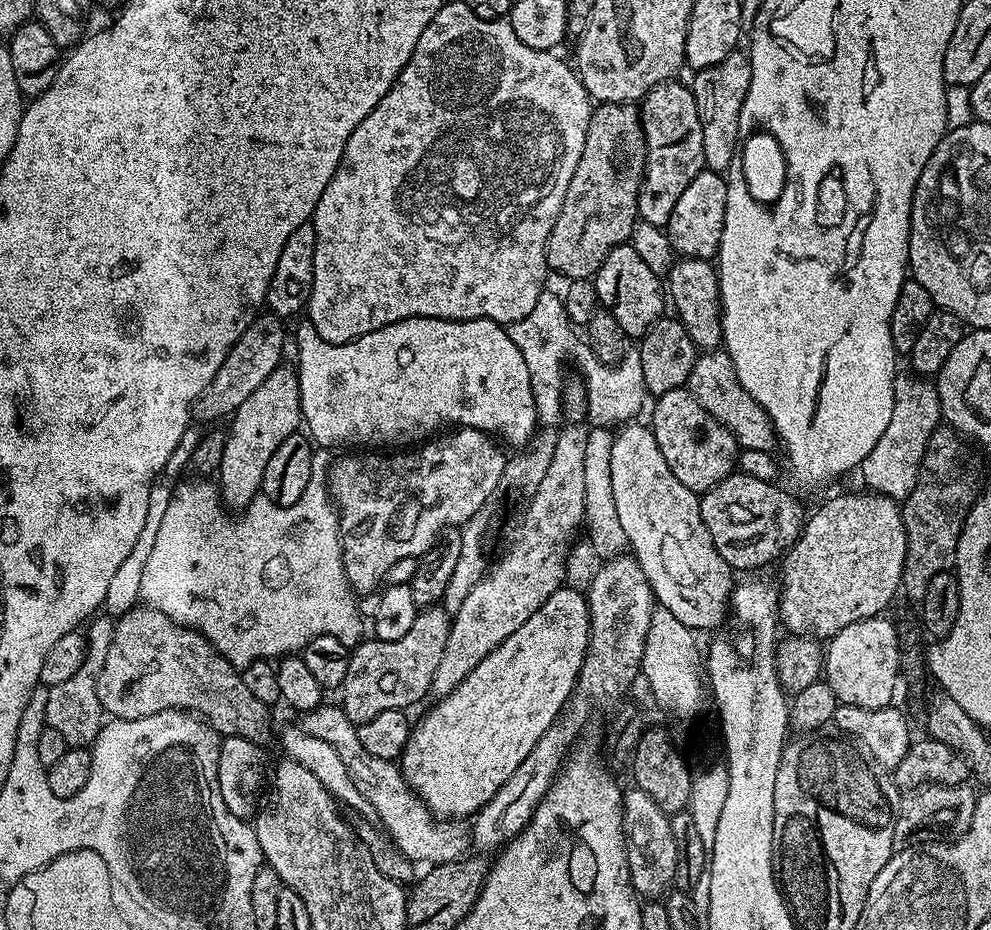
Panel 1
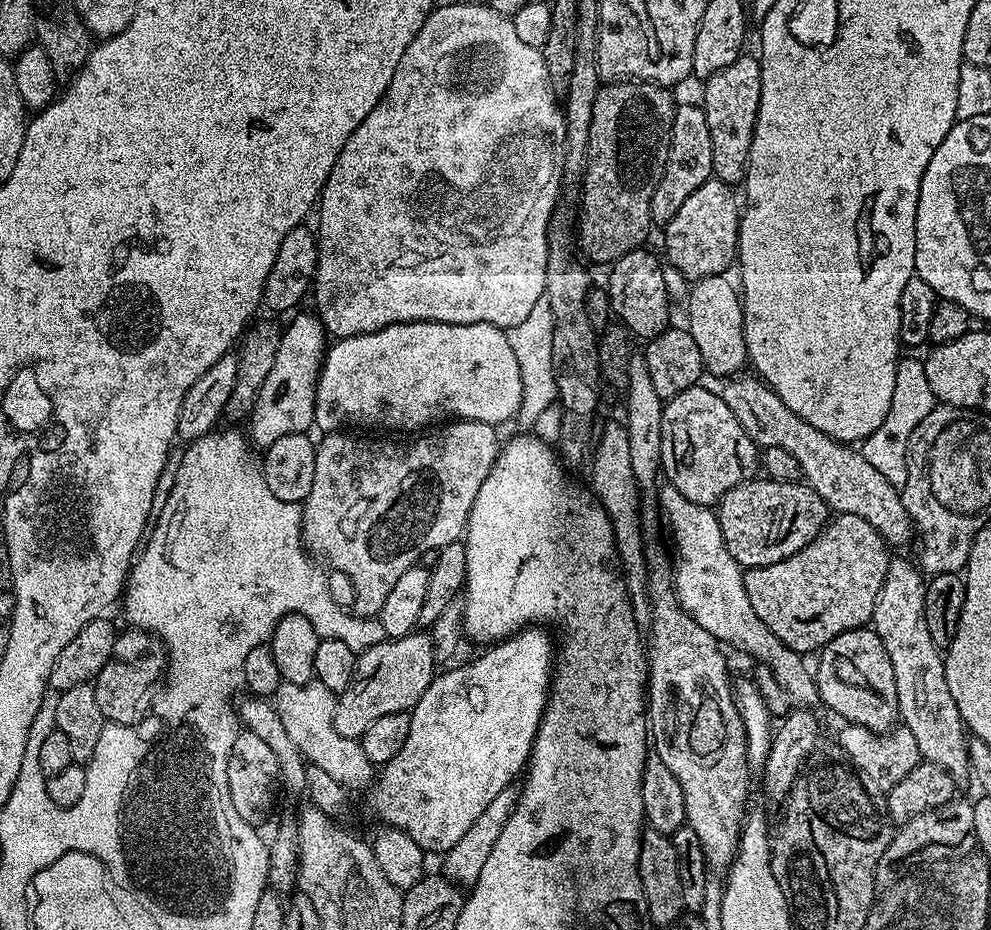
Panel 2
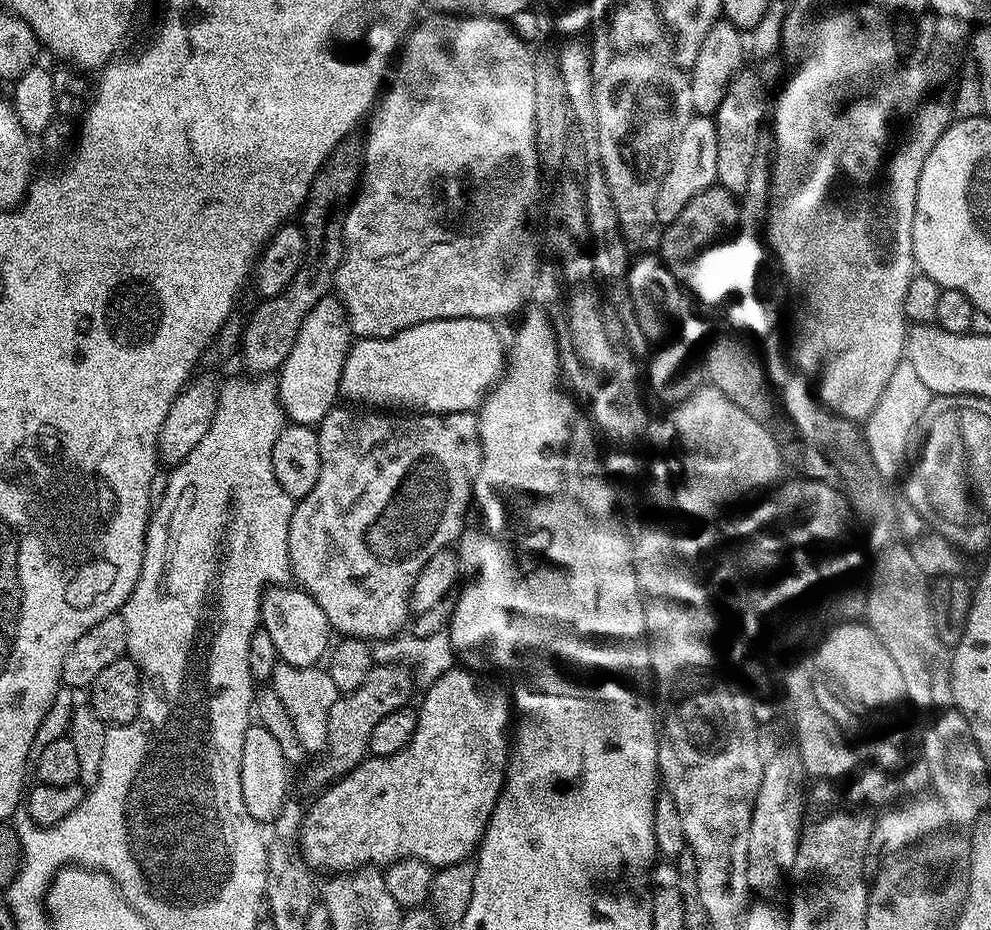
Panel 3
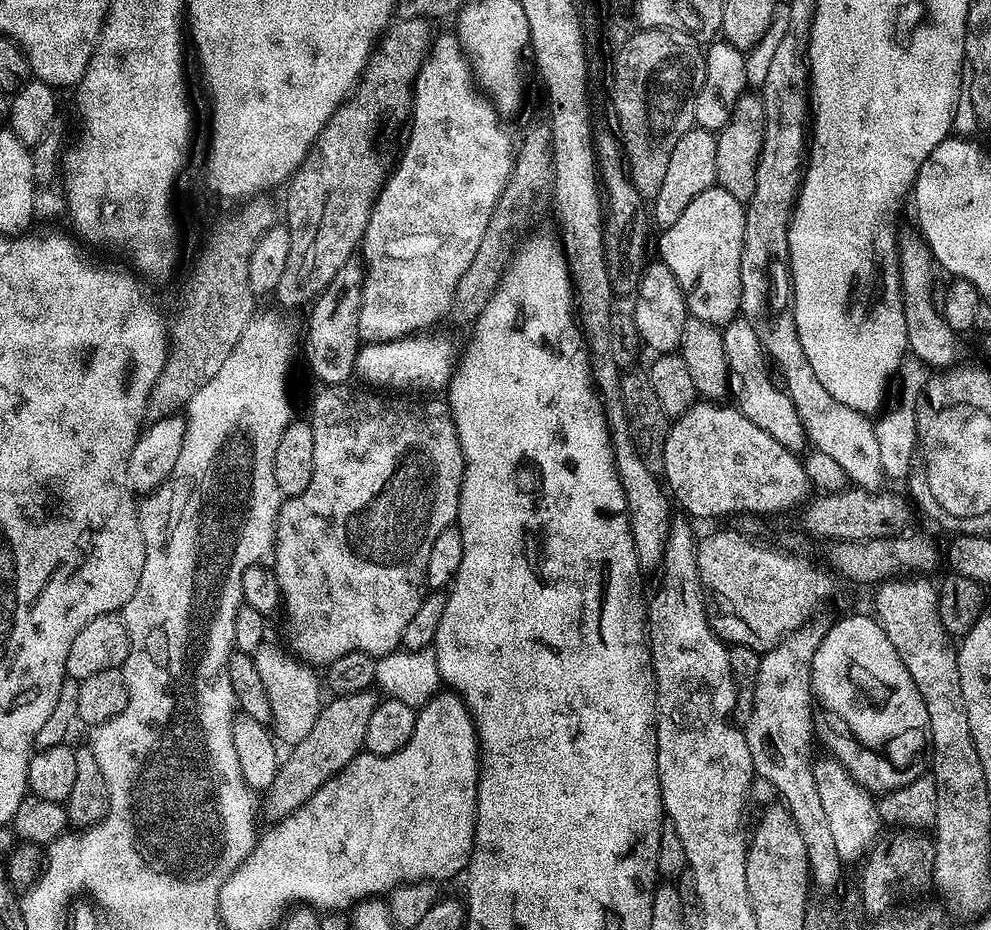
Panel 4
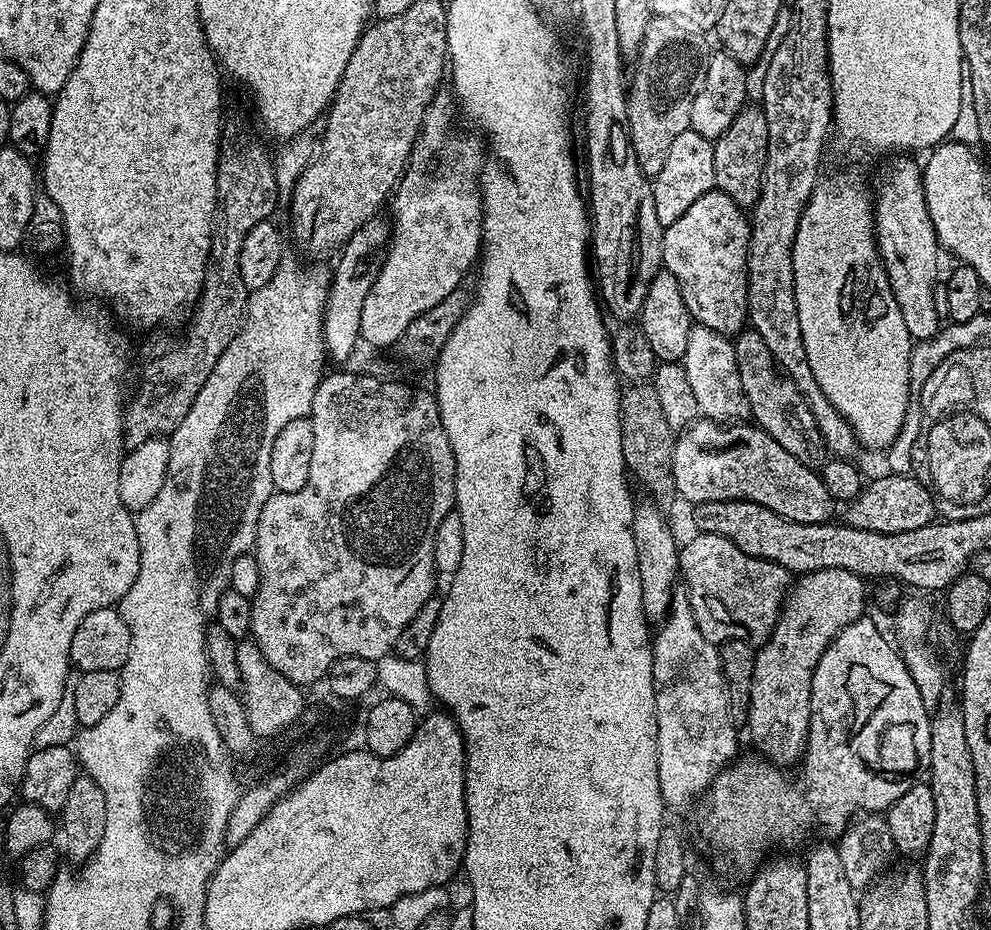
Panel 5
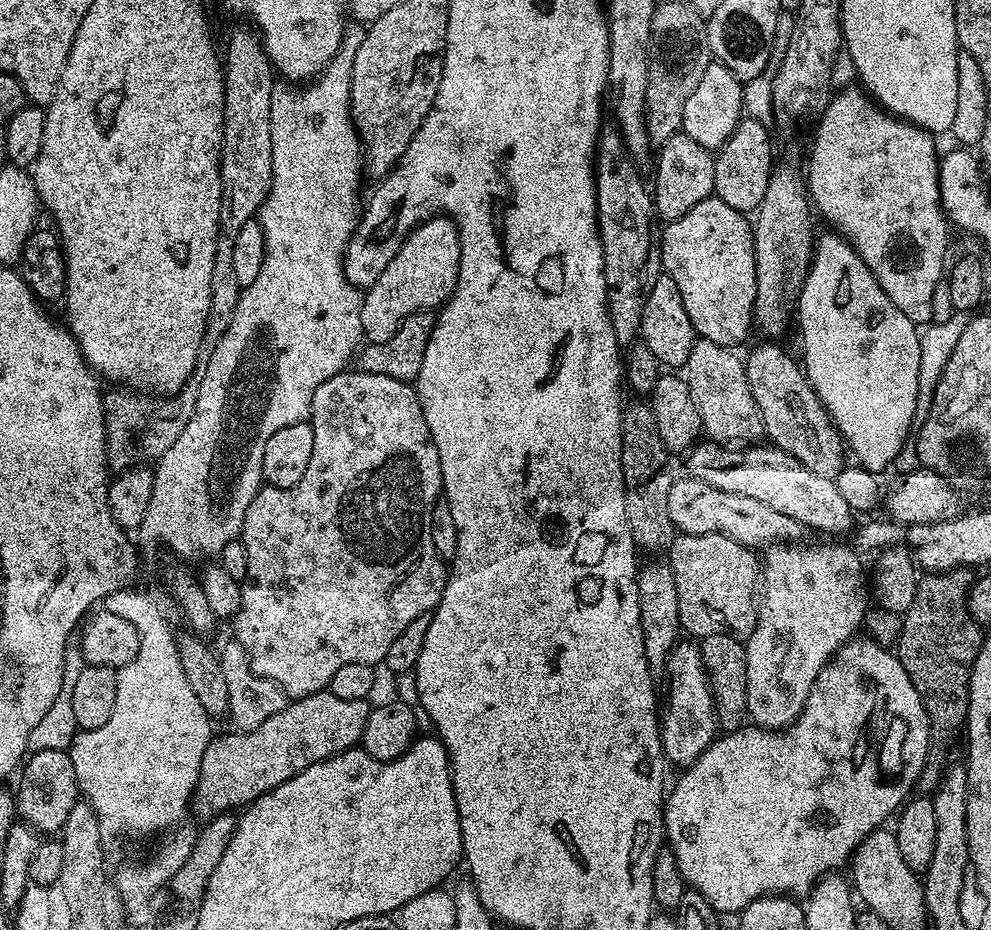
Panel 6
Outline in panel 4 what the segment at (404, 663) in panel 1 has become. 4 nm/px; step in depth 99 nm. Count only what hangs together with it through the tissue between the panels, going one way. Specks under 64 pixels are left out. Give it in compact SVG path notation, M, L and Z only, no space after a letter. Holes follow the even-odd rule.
M369 690L336 696L329 704L327 701L321 707L310 734L306 734L302 742L291 745L289 752L292 753L281 759L280 769L266 793L268 812L272 818L289 816L294 810L298 810L298 806L314 798L314 794L318 794L318 790L322 790L322 786L326 786L330 778L338 775L355 756L360 755L364 748L366 726L370 723L370 716L374 714L377 703L377 693Z

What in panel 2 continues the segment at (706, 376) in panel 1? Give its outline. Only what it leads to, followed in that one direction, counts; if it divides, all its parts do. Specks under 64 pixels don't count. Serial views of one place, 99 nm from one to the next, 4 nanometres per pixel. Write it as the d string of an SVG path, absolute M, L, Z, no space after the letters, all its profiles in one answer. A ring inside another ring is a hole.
M752 374L744 375L725 379L724 388L721 387L719 393L726 406L734 410L734 418L738 418L742 430L750 434L757 449L782 446L782 450L798 458L803 479L828 503L833 513L866 518L866 522L870 522L870 526L874 526L893 549L912 544L914 527L901 500L901 489L873 468L860 450L822 434L822 430L810 426L810 422L798 418L798 414L794 414L794 410L790 410L790 406L786 406L786 402L782 402L782 398L778 398L763 380Z

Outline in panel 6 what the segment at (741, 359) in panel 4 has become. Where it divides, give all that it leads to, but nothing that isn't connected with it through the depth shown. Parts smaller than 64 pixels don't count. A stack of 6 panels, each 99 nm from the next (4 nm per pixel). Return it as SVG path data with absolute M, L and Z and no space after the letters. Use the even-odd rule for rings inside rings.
M764 342L753 350L744 360L746 378L750 382L750 394L754 394L754 402L760 411L760 420L764 424L764 436L767 437L775 447L782 449L786 454L798 458L806 470L814 470L821 478L836 479L836 475L846 466L846 445L843 436L836 428L830 413L824 409L824 404L818 398L818 394L812 389L808 380L808 373L803 367L786 352L779 348L779 343Z

